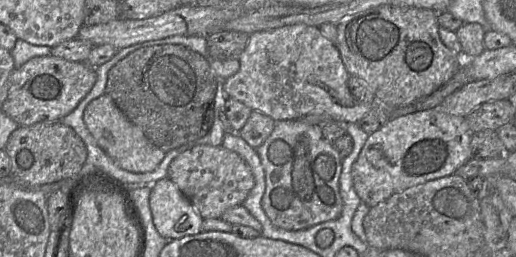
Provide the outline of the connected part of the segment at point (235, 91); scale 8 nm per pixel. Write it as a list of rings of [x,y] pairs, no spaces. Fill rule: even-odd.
[[[296,23],[250,33],[249,41],[238,60],[238,72],[224,80],[223,87],[227,98],[236,99],[276,122],[319,116],[346,125],[357,123],[374,107],[372,104],[358,101],[351,94],[347,85],[350,75],[340,52],[336,45],[321,33],[318,26]]]

